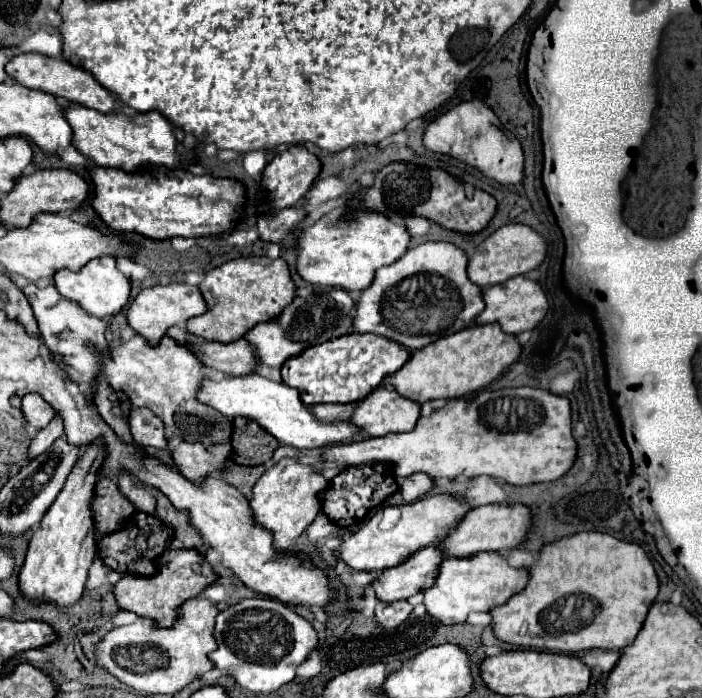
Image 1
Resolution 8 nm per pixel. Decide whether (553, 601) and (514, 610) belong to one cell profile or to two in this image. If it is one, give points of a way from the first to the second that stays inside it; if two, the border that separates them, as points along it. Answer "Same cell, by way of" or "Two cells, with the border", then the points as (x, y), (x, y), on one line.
Same cell, by way of (533, 597)

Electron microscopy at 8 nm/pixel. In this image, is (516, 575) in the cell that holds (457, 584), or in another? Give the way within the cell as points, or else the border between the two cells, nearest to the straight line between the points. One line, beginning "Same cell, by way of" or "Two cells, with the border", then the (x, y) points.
Same cell, by way of (487, 584)

